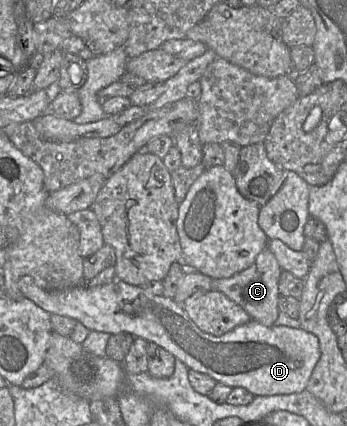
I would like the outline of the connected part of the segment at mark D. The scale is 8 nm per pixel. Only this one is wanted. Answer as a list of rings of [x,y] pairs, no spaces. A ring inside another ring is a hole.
[[[117,279],[97,287],[80,285],[65,290],[44,290],[35,283],[22,283],[20,290],[24,297],[51,314],[73,318],[90,331],[105,332],[110,335],[124,332],[153,342],[171,353],[189,369],[207,374],[218,383],[231,388],[245,388],[254,396],[293,394],[304,391],[321,356],[319,340],[316,335],[302,328],[265,326],[251,319],[221,336],[213,336],[200,330],[191,321],[182,305],[173,299],[152,295],[146,292],[143,287],[130,285]]]

